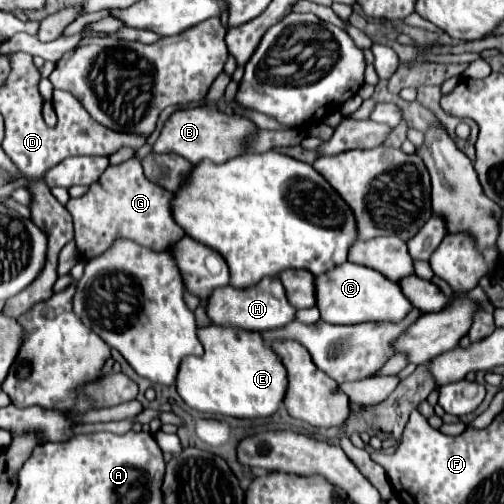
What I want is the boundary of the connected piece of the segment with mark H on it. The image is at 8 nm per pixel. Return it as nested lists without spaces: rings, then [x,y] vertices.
[[[267,277],[261,279],[261,283],[245,289],[235,289],[231,285],[217,287],[205,301],[205,313],[217,325],[237,325],[247,331],[269,331],[285,327],[285,323],[291,323],[295,319],[295,309],[287,301],[281,281]]]

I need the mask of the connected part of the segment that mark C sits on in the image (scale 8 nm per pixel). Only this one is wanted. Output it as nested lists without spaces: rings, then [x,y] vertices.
[[[341,263],[329,269],[325,275],[315,277],[315,305],[321,313],[321,319],[335,325],[355,325],[365,321],[397,321],[403,319],[413,305],[401,293],[399,285],[385,279],[385,275],[369,269],[359,267],[357,263]]]

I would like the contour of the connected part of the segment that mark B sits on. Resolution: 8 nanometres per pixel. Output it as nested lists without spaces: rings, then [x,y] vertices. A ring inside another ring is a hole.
[[[205,107],[183,109],[183,111],[175,111],[167,119],[159,139],[153,145],[153,153],[177,153],[185,157],[191,165],[197,165],[203,159],[209,159],[213,163],[225,163],[227,159],[233,159],[247,151],[255,129],[257,125],[253,121],[237,113],[229,115],[217,109],[205,109]]]

